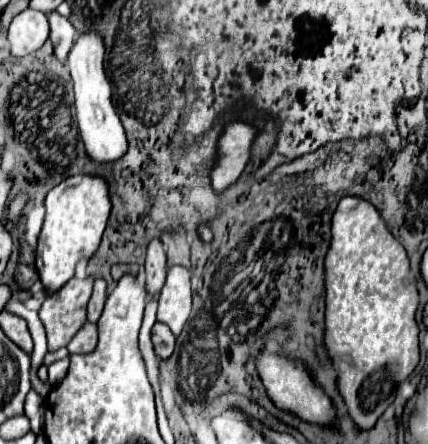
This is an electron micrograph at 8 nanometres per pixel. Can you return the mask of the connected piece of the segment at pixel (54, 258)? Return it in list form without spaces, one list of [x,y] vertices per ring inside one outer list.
[[[74,175],[56,185],[46,195],[44,205],[46,217],[36,245],[36,271],[46,295],[54,295],[74,277],[76,263],[88,255],[94,255],[100,245],[102,231],[110,215],[108,187],[102,179],[90,175]]]

